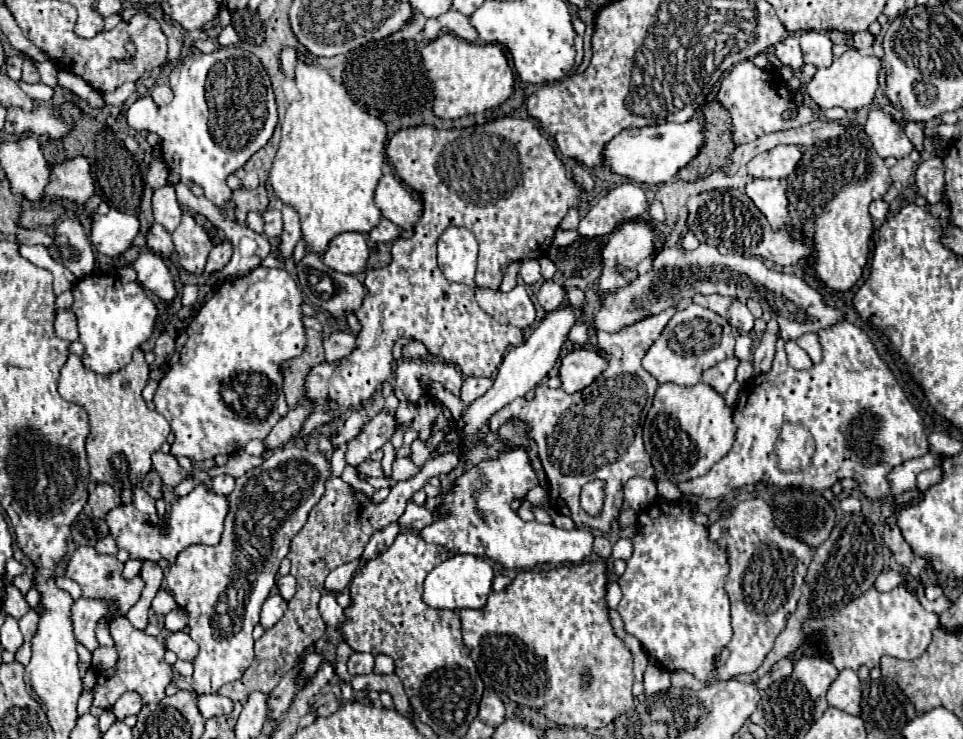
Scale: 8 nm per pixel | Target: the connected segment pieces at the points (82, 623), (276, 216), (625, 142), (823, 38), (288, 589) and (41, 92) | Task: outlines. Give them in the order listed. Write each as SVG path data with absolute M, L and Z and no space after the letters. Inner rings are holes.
M82 597L72 605L70 619L74 627L74 637L78 643L82 643L88 651L94 651L100 647L96 641L94 629L98 625L98 619L106 613L114 613L114 607L110 603L98 603L98 601L84 601Z
M268 209L262 217L264 217L264 233L268 237L280 237L282 235L282 213L276 209Z
M694 117L686 123L664 123L642 129L626 129L606 145L604 165L610 171L628 177L632 181L660 185L672 181L676 173L700 153L700 149L704 147L704 139L706 139L706 129L704 129L704 119L700 117Z
M806 31L800 37L804 61L812 63L814 67L828 67L832 65L832 41L826 33L820 31Z
M292 575L280 577L280 579L278 579L278 593L280 593L286 601L290 601L290 599L294 597L294 593L296 593L296 579L294 579Z
M20 81L20 87L34 99L34 101L50 101L54 97L54 89L44 85L44 83L34 83L34 85L28 85L24 81Z

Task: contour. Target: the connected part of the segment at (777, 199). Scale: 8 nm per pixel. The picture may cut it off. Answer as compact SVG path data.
M752 179L744 187L746 195L754 201L758 211L768 219L774 231L782 231L788 219L786 191L776 179Z

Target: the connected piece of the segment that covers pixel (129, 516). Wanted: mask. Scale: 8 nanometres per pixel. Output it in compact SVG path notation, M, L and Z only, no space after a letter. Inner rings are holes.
M198 483L186 497L180 497L172 505L168 523L156 517L156 509L154 505L150 505L150 495L144 489L134 489L134 503L112 509L106 517L106 523L110 527L110 535L116 539L116 545L120 549L126 549L132 559L142 561L168 559L170 563L174 563L176 555L190 545L216 545L220 541L226 515L228 515L228 497L218 495L206 485ZM162 525L166 525L164 533L160 531Z

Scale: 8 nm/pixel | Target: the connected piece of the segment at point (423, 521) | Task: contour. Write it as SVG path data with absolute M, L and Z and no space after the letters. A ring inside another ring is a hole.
M410 503L404 511L404 515L398 519L398 523L404 529L414 529L420 531L432 523L436 523L440 517L444 517L446 511L444 509L428 509L428 507L418 507L416 503Z

